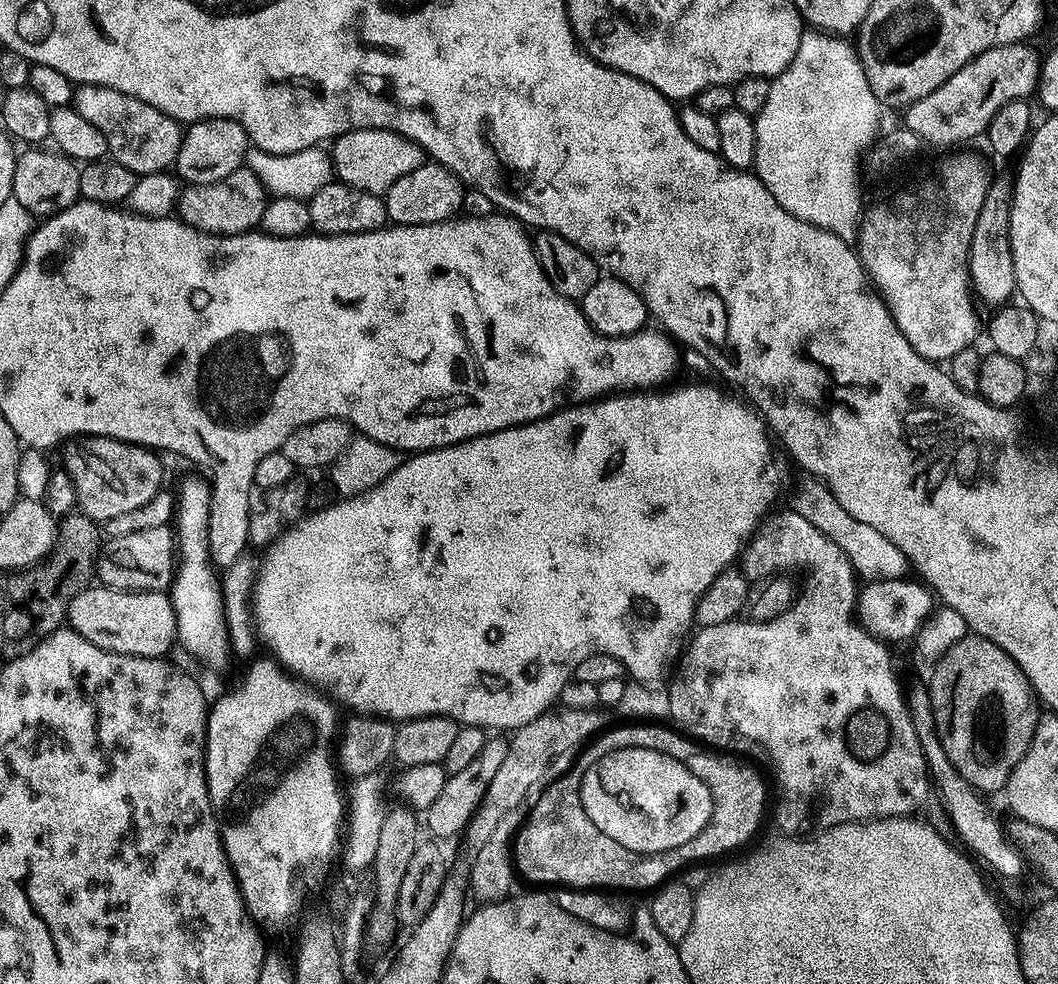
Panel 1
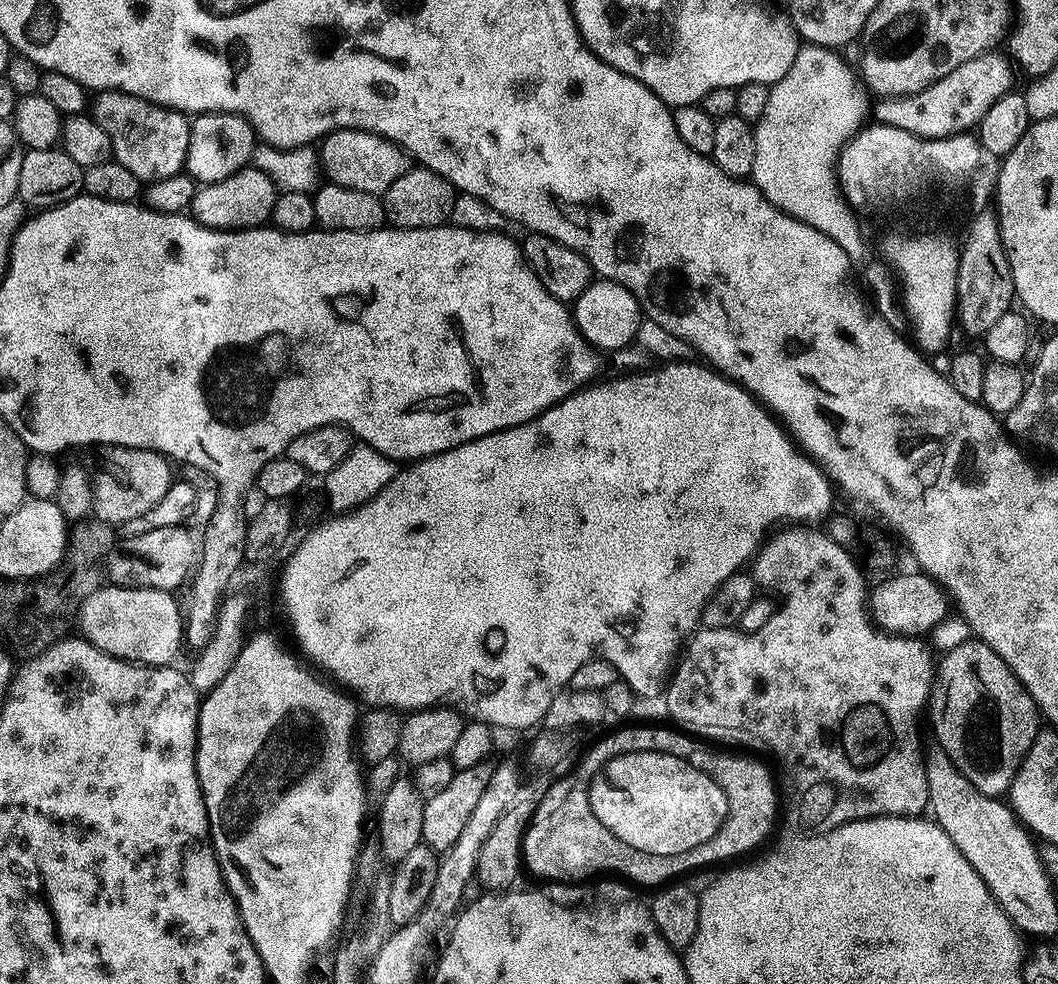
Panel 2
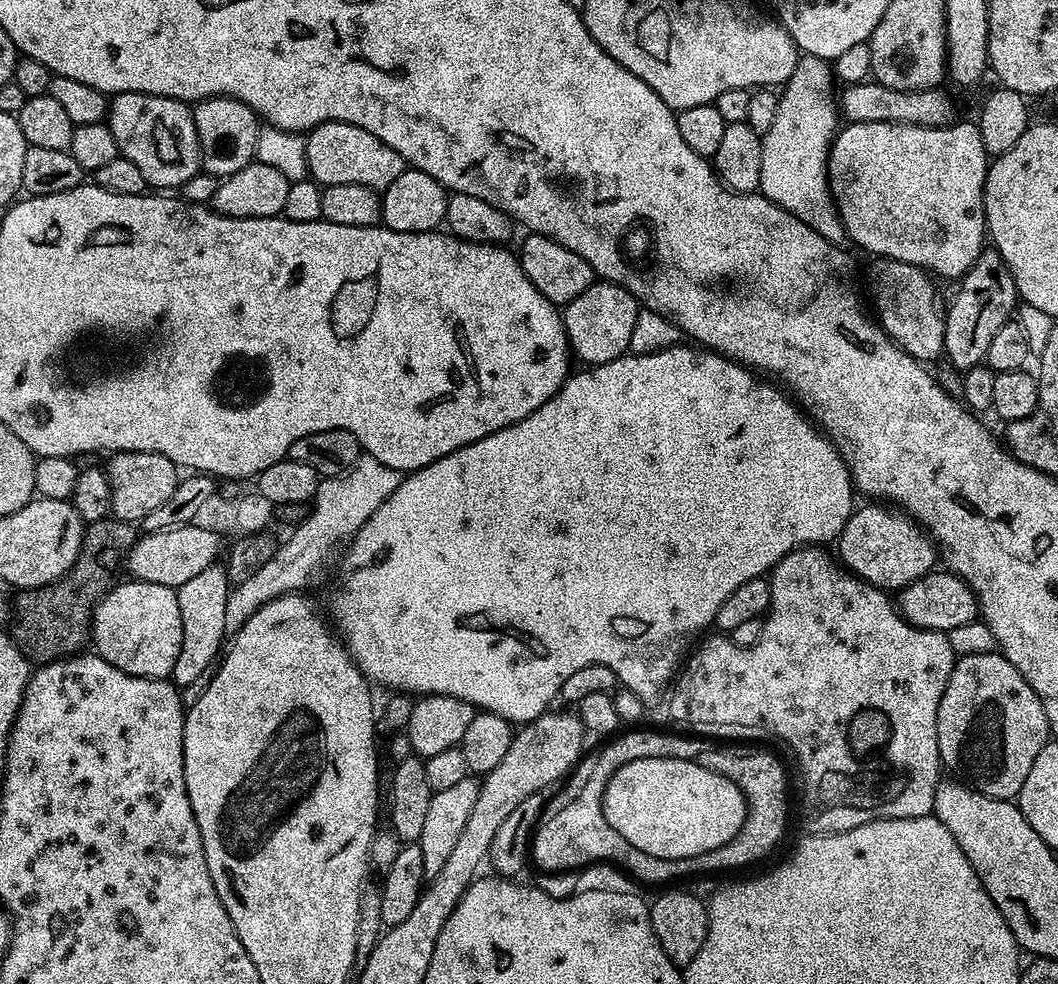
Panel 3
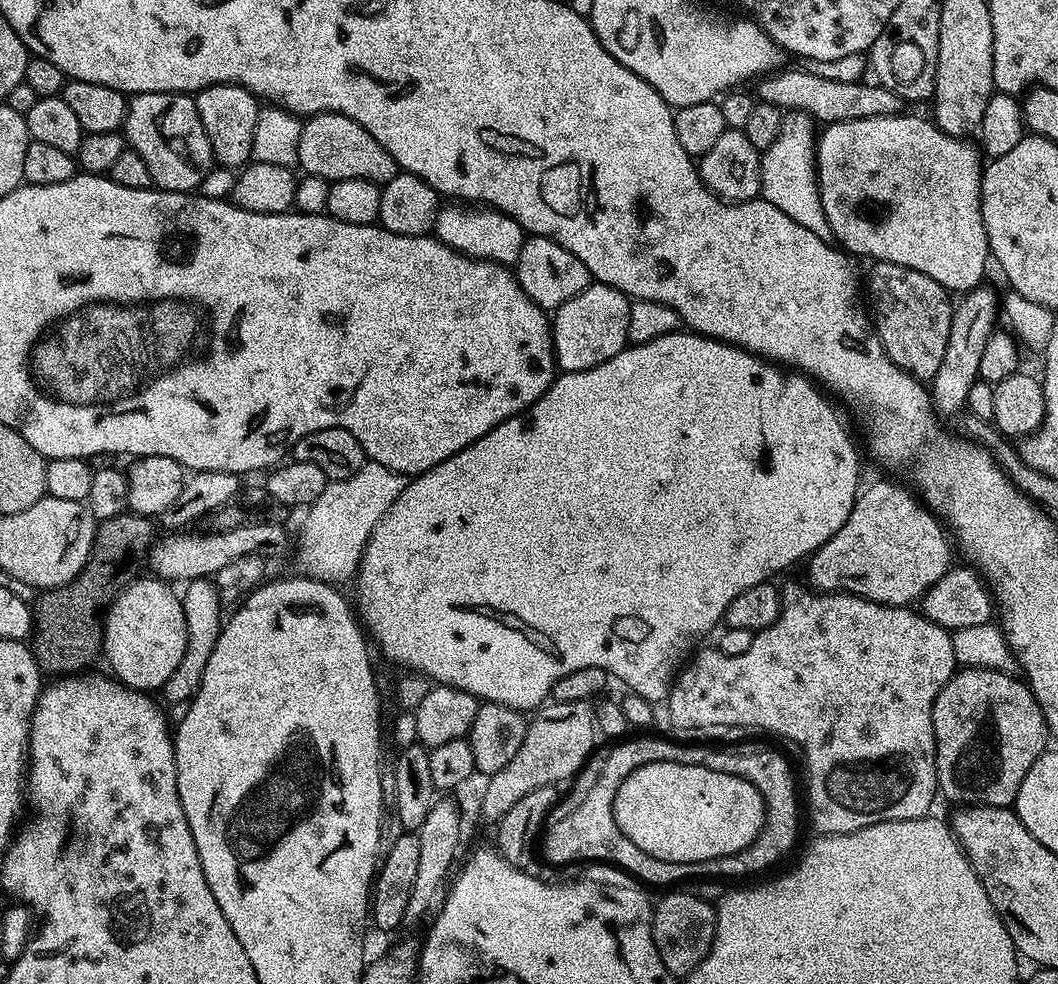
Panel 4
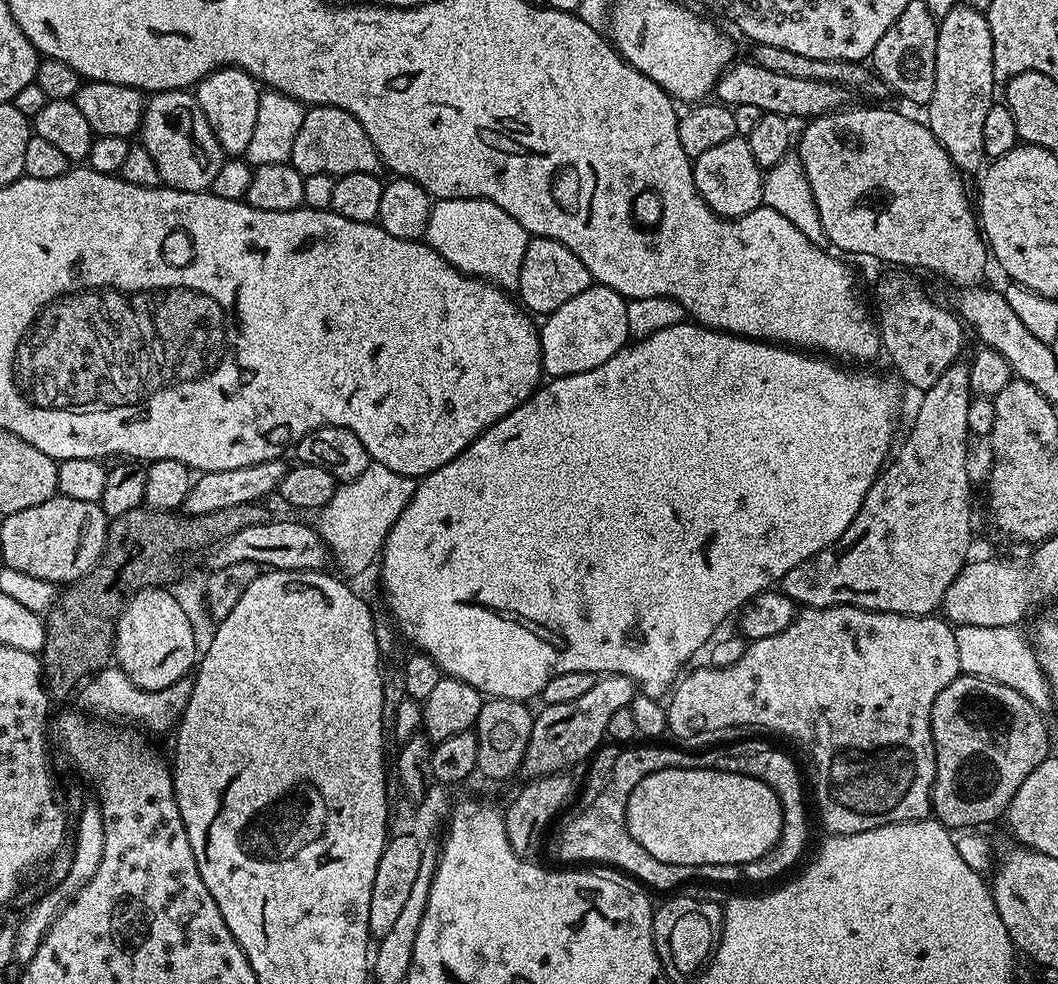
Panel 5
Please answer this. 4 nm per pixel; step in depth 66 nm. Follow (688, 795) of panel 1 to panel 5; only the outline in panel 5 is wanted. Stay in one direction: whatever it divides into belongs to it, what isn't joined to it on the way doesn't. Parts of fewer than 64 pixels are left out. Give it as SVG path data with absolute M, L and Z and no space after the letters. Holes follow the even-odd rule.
M667 768L652 772L628 794L628 805L624 811L628 833L658 862L694 866L698 870L705 866L725 864L753 864L761 860L778 842L784 825L784 815L778 794L758 778L746 774L722 773L710 768Z

